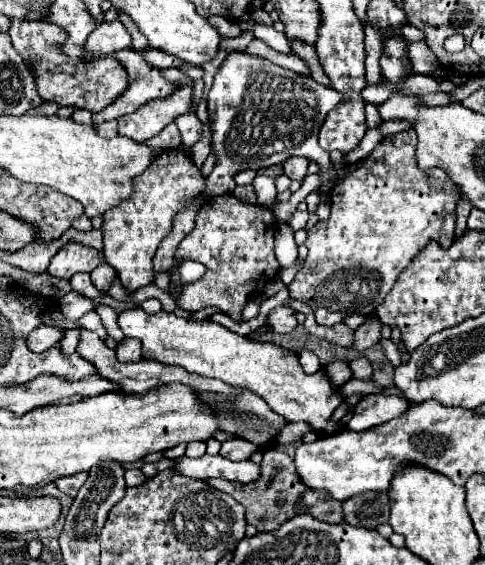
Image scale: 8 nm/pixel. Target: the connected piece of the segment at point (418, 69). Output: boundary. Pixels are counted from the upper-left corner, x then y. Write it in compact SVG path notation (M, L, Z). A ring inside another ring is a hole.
M410 43L408 51L410 51L410 59L414 63L414 73L424 73L424 75L434 73L434 67L438 65L438 61L426 43Z

